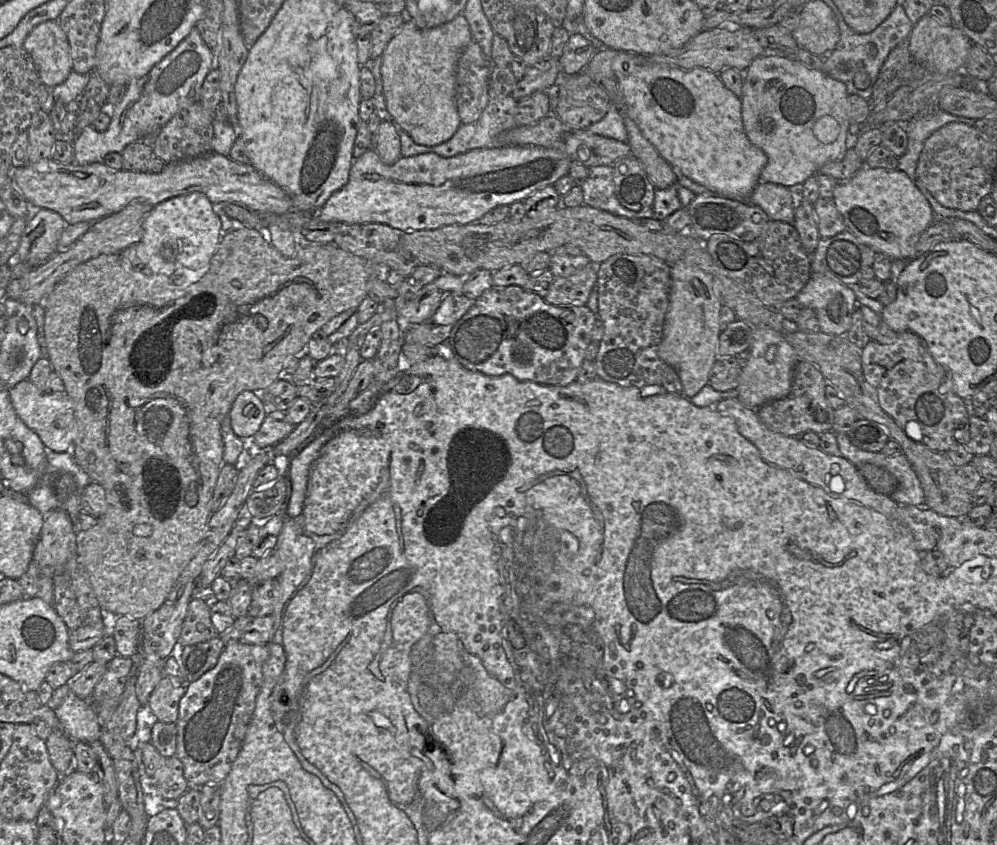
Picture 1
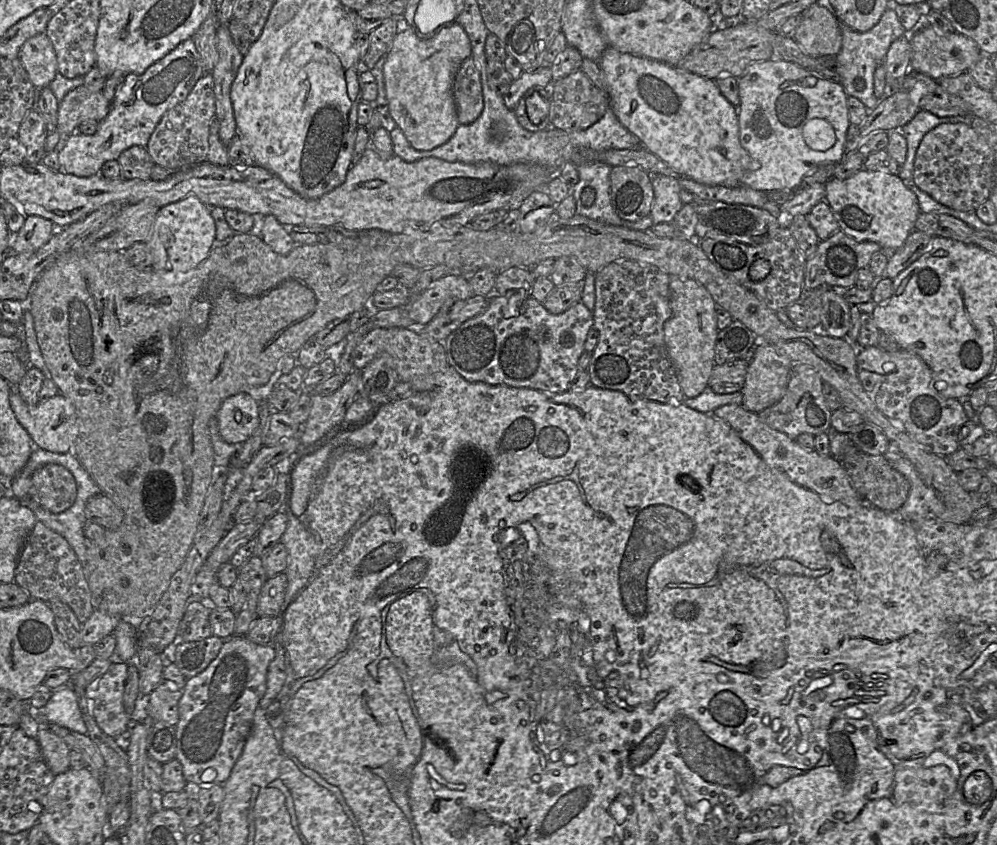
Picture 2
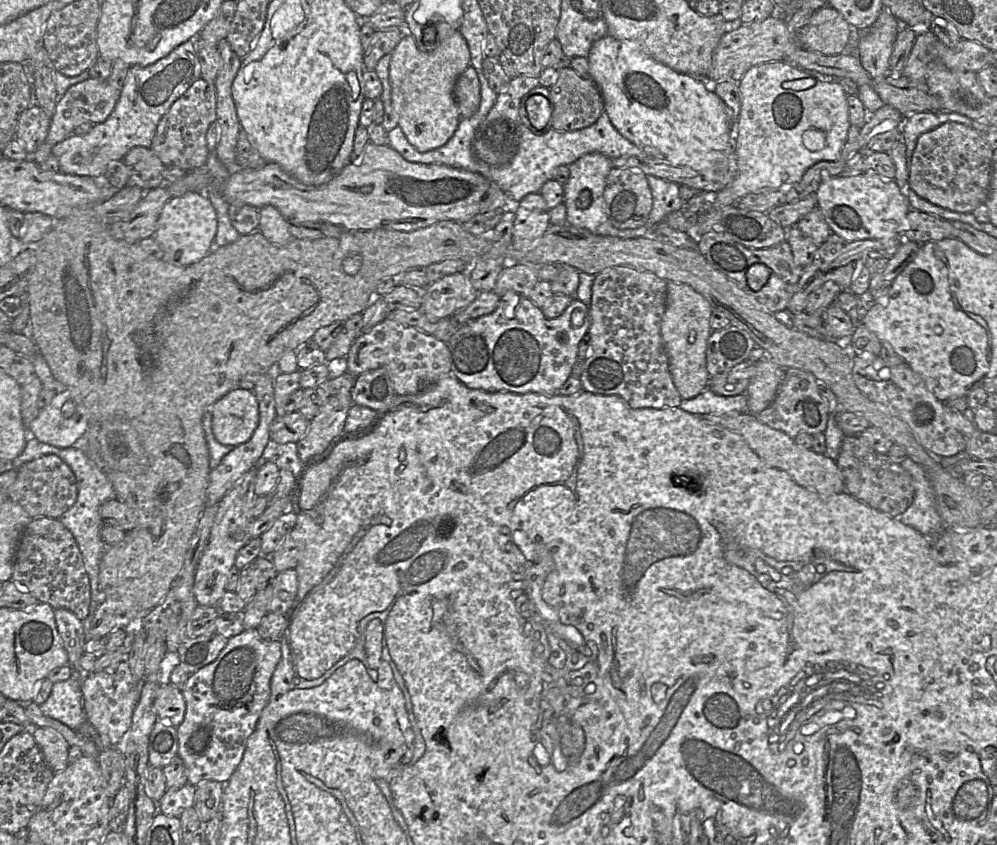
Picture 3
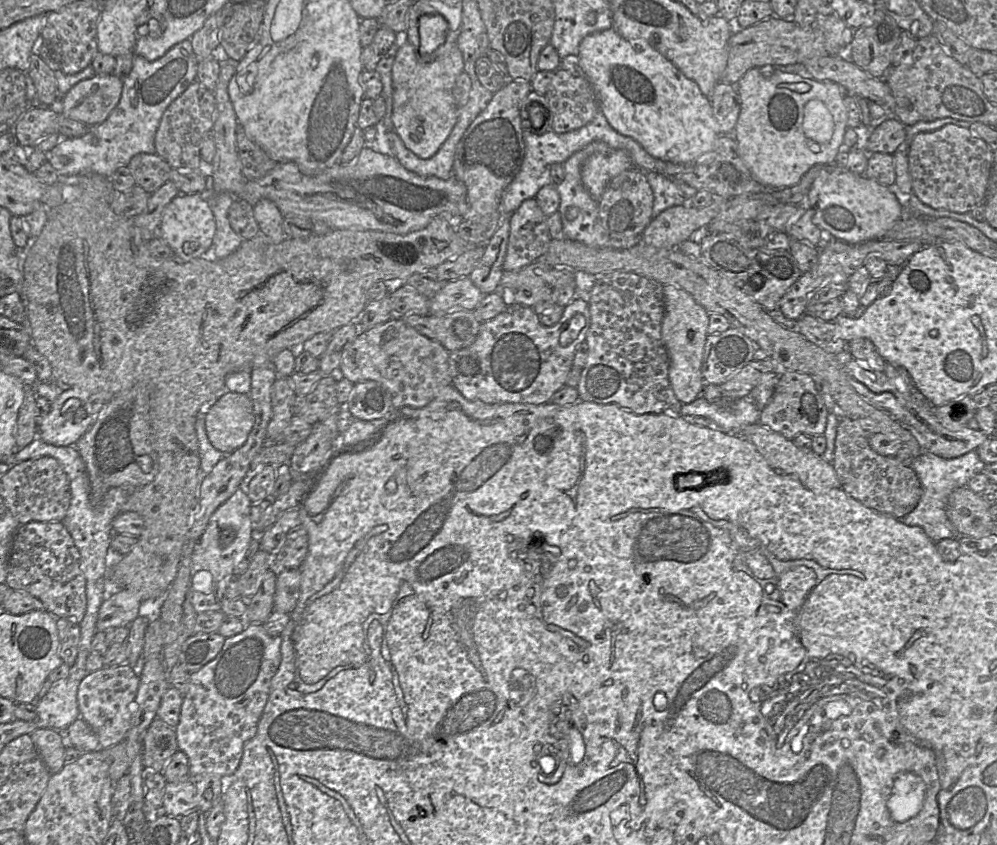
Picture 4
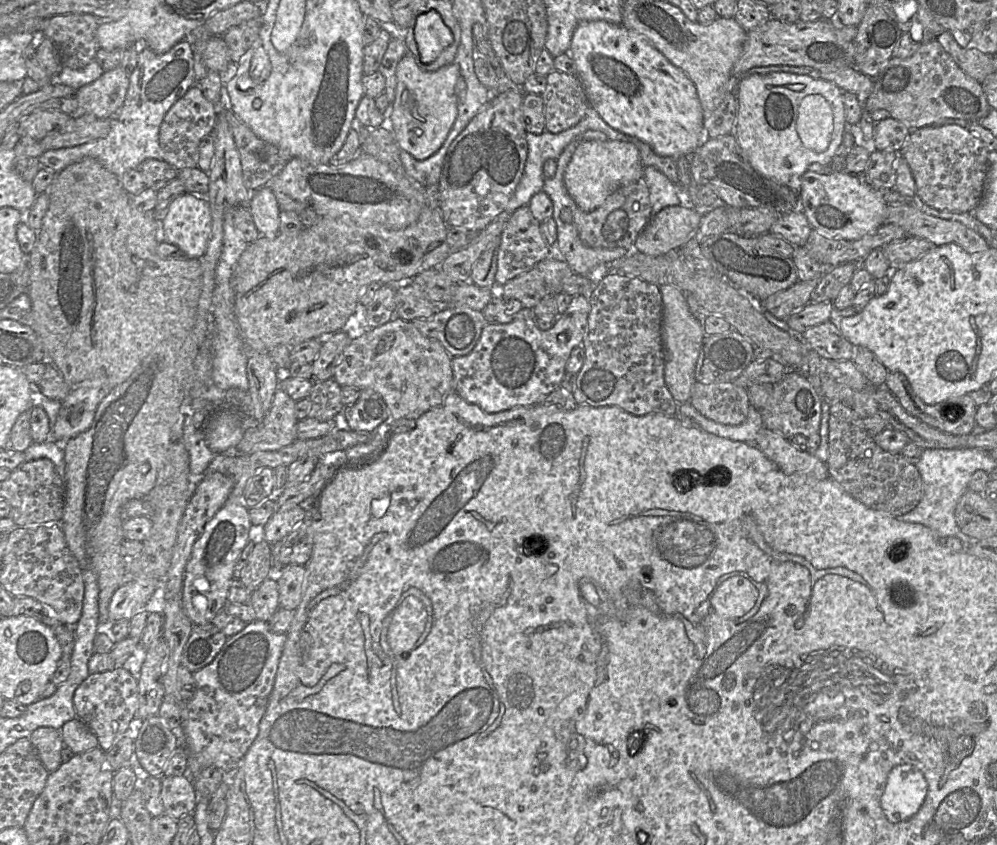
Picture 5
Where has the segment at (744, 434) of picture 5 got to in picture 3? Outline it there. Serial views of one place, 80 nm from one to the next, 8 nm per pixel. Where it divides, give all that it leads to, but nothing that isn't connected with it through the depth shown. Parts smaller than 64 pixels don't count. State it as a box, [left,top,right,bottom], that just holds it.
[679,388,750,414]

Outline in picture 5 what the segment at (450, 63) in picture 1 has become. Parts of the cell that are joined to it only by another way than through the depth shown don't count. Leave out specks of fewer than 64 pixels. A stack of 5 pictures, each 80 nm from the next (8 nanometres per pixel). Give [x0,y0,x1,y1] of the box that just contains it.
[388,52,460,160]

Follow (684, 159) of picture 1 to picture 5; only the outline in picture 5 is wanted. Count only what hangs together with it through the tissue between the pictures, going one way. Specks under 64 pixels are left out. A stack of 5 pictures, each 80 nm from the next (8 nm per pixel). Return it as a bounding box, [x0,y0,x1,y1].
[569,20,709,159]

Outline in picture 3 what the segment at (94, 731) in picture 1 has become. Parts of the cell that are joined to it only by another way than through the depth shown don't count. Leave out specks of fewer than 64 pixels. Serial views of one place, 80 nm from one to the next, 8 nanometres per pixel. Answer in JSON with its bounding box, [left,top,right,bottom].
[40,669,86,730]

